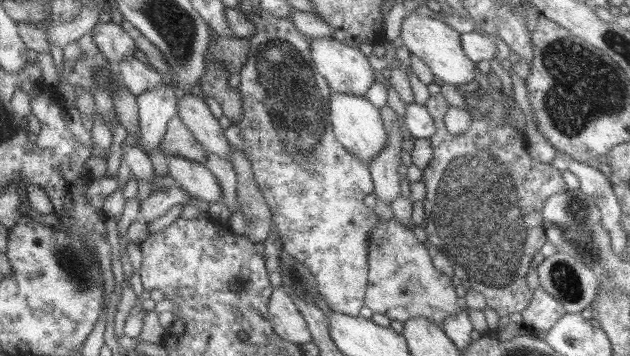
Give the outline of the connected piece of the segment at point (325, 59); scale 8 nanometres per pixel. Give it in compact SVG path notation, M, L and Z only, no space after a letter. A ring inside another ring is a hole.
M329 37L309 40L309 47L311 47L309 59L313 69L323 77L331 92L363 97L371 86L371 82L375 82L375 71L371 69L367 57L359 49L349 47L337 40L333 41Z

